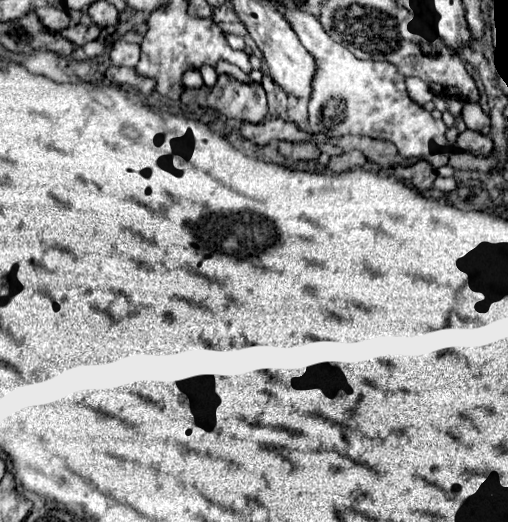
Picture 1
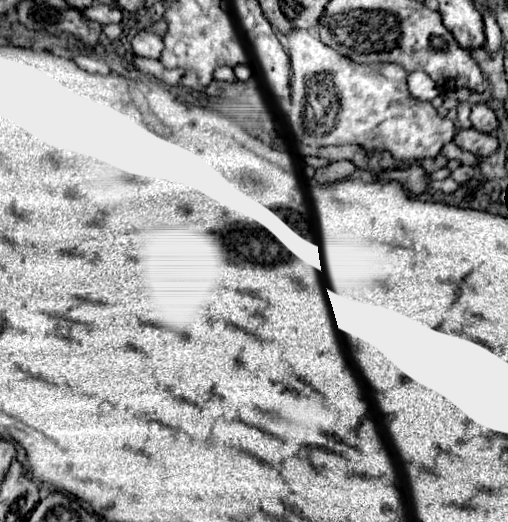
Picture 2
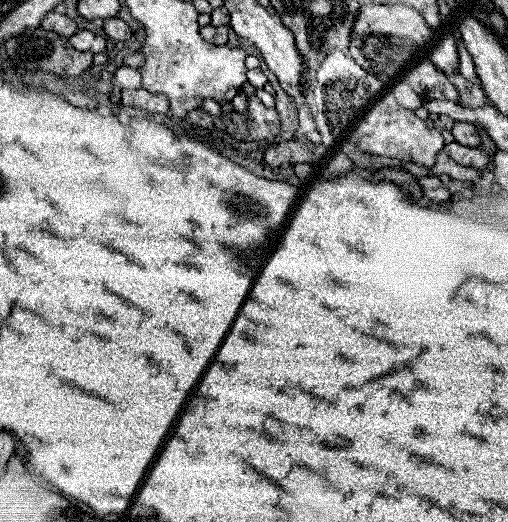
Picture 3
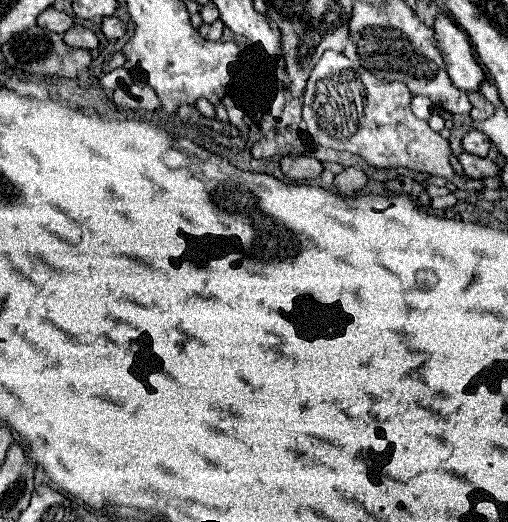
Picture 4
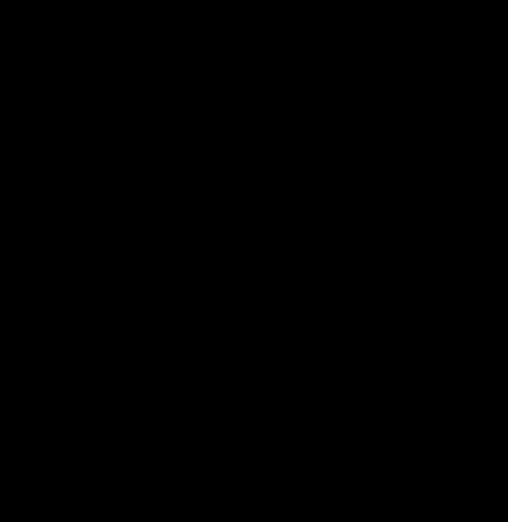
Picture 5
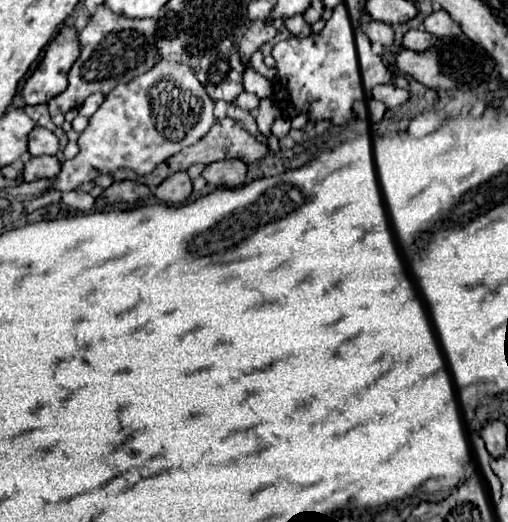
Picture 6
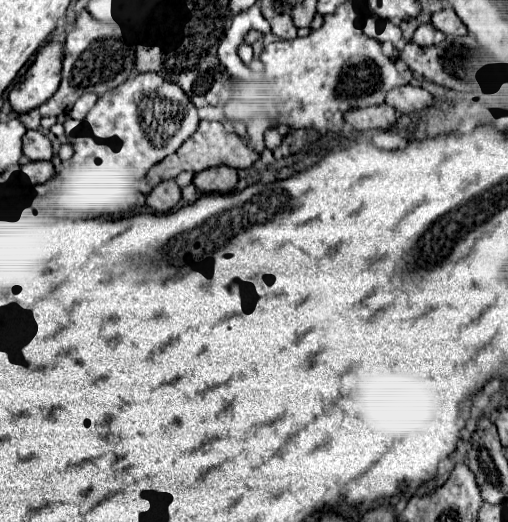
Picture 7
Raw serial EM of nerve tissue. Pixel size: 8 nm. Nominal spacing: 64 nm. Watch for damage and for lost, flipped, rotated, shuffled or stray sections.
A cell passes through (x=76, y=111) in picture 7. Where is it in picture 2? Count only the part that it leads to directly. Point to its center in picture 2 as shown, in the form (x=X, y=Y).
(x=421, y=85)

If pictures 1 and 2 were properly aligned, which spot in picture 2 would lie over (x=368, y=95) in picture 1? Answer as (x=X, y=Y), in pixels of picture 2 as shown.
(x=361, y=99)

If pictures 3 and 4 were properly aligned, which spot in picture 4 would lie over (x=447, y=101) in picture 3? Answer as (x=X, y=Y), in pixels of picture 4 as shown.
(x=463, y=112)

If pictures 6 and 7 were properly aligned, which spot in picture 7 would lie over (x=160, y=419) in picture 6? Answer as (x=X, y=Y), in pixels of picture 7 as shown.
(x=154, y=421)

